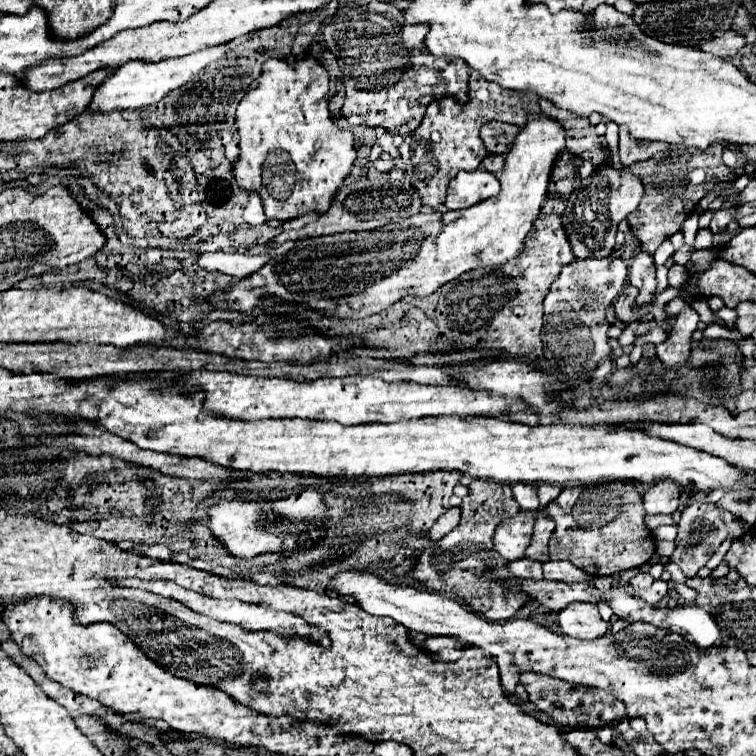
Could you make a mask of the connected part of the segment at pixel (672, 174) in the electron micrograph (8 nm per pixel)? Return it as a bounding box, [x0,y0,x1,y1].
[627,144,737,254]

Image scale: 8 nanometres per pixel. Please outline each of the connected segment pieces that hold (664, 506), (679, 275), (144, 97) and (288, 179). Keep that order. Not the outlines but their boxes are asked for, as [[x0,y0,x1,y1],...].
[[643,480,681,514],[669,266,683,288],[89,42,231,112],[233,56,357,222]]

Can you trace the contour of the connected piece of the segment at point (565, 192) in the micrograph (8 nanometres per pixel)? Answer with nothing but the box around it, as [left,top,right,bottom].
[549,172,575,196]

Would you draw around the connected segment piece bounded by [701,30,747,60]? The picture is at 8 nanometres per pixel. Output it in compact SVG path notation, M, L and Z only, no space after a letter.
M727 30L723 36L705 42L705 44L701 46L701 50L703 50L703 52L711 52L713 56L719 56L719 58L729 60L729 58L733 58L737 52L741 52L741 50L745 48L745 44L747 44L747 40L745 40L743 34L739 34L739 32L735 32L735 30Z

